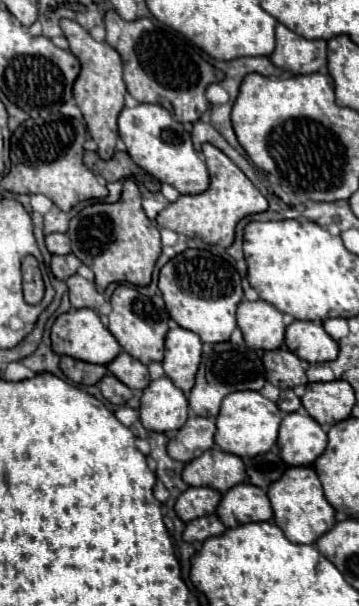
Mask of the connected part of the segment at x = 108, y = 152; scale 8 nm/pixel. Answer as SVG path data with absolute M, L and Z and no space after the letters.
M61 18L59 20L61 30L65 38L69 40L69 50L75 54L75 58L81 62L81 72L73 84L73 98L87 122L87 128L97 142L99 150L97 154L103 160L109 160L115 152L115 142L119 138L117 132L117 116L123 110L123 96L125 96L125 82L123 82L123 68L121 68L121 56L115 48L111 48L107 42L97 42L91 38L91 34L81 28L77 22Z

